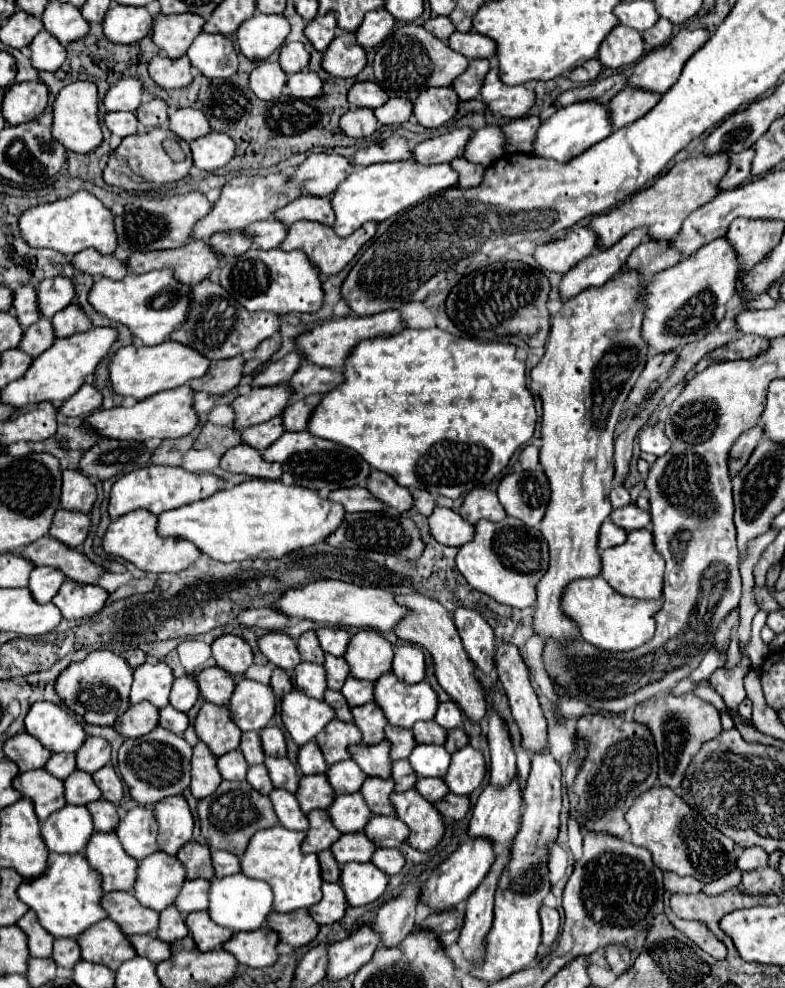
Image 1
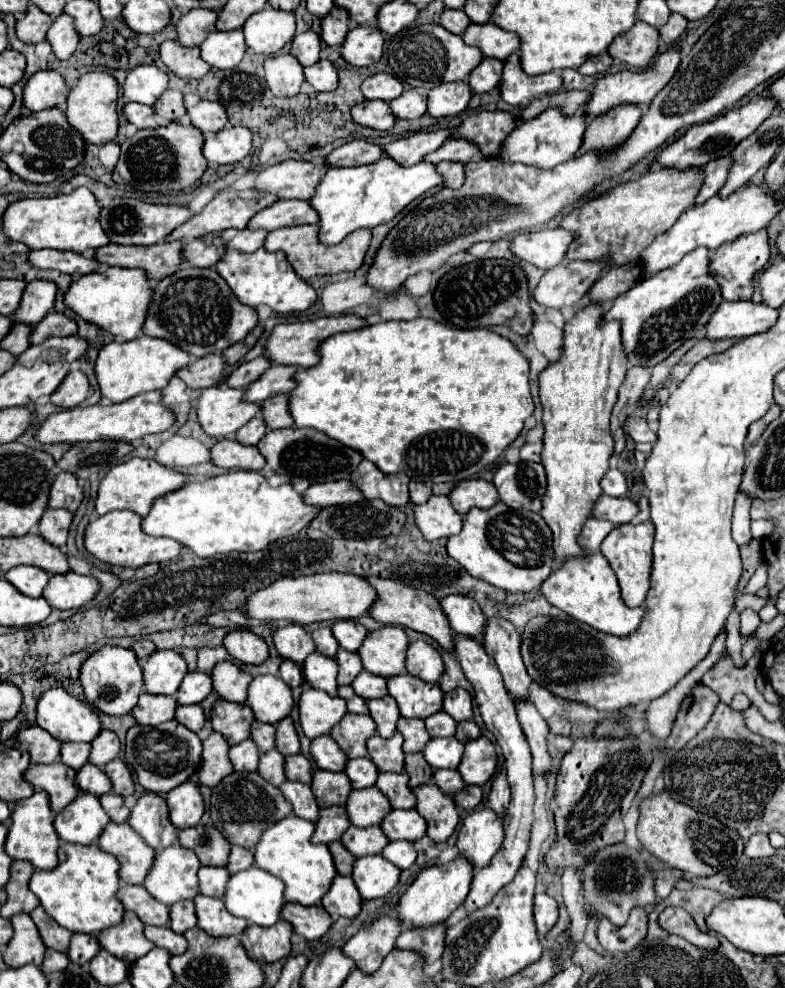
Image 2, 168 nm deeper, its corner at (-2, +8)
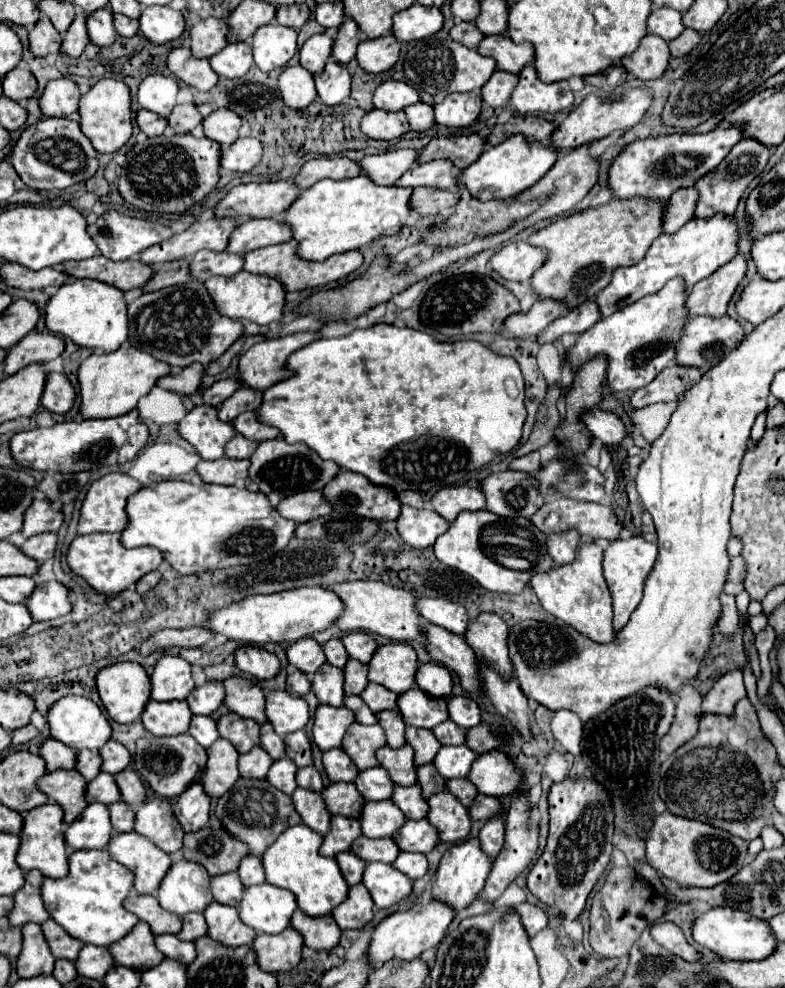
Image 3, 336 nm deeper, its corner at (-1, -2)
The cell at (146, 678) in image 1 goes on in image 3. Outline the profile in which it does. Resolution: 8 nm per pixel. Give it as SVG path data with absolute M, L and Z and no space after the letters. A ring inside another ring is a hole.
M161 656L151 674L151 698L157 702L185 700L195 688L191 666L177 656Z

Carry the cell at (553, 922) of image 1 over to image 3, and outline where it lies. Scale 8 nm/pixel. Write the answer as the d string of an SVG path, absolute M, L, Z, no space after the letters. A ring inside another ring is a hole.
M529 902L519 904L517 906L517 912L521 914L523 926L525 926L525 930L527 930L529 936L535 936L537 932L541 932L543 928L547 928L547 924L549 924L547 912L543 908L539 908L539 906L529 904Z

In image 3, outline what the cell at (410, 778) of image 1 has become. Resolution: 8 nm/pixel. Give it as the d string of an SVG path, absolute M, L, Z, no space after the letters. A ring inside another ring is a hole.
M433 764L417 766L417 784L421 786L423 798L429 798L431 794L445 790L445 780L435 772Z

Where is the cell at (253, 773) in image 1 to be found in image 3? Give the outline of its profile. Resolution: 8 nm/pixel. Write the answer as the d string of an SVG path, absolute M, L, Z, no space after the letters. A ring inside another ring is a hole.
M279 758L273 762L271 770L267 772L267 782L271 786L275 786L277 790L285 792L285 794L291 794L295 788L297 788L297 782L295 782L295 772L297 772L297 766L287 758Z

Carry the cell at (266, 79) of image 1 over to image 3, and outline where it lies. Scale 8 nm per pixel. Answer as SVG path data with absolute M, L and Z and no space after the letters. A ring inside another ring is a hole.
M287 66L281 72L279 90L281 90L283 102L293 110L301 110L309 106L317 96L313 74L301 66Z

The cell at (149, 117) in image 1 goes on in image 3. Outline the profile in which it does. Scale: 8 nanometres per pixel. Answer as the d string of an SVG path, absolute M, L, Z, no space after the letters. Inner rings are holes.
M177 104L171 114L167 116L169 126L177 132L177 134L185 134L191 128L195 128L197 124L201 124L201 114L197 112L197 108L193 104Z

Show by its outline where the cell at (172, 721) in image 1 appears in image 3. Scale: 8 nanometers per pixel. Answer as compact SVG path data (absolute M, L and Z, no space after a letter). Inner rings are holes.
M193 716L191 718L191 726L189 726L189 734L205 748L209 748L217 738L217 722L211 716Z

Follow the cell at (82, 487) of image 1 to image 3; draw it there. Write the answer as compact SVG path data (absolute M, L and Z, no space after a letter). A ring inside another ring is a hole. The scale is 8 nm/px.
M41 498L41 500L35 500L31 508L27 508L27 516L25 516L25 524L21 532L29 538L41 532L57 532L61 524L63 524L61 508L55 510L51 500Z

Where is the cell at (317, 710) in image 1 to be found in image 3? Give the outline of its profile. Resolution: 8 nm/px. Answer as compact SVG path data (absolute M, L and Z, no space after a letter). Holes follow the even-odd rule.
M317 706L313 716L313 740L321 752L329 748L339 748L347 728L355 722L355 716L349 708L341 706Z

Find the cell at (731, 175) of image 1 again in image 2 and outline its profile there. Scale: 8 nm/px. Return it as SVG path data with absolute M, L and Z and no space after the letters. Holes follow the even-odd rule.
M716 158L712 162L708 162L708 166L702 166L700 170L704 172L704 184L700 188L700 192L696 194L696 200L694 200L694 206L698 206L700 202L706 202L708 198L712 198L720 186L724 184L726 176L728 176L728 170L730 170L730 158Z

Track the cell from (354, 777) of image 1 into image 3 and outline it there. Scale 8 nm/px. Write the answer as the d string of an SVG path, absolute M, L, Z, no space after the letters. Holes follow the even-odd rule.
M381 766L361 770L355 778L355 786L365 800L385 800L395 788L391 778L387 776L387 770Z

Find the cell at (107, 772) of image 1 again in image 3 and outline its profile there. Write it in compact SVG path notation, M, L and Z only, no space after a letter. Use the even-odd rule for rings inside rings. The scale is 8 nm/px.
M125 768L123 772L115 774L115 782L119 786L121 800L125 804L143 804L143 800L145 800L145 784L131 768Z

